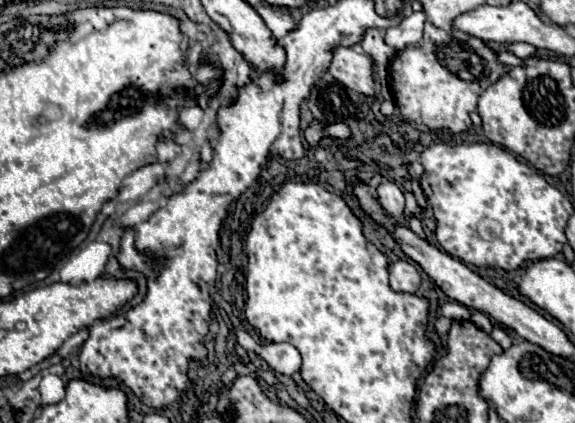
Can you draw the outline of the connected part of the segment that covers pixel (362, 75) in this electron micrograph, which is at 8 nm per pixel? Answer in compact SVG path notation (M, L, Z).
M336 48L328 72L346 88L378 100L378 82L374 80L372 58L352 48Z

